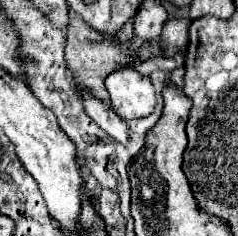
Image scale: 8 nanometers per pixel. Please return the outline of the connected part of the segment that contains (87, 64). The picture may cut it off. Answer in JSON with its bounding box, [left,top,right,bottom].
[65,17,129,107]

